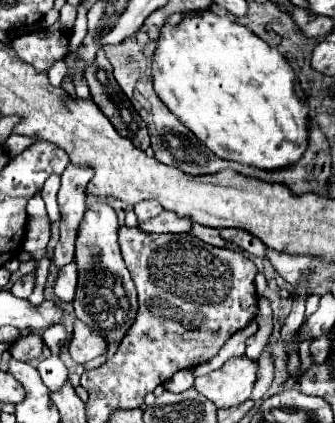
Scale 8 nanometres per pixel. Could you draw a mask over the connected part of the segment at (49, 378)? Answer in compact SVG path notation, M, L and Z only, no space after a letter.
M53 353L49 359L43 359L41 365L37 365L37 371L43 383L49 387L49 391L61 389L61 385L65 385L67 381L67 367L63 365L57 353Z

